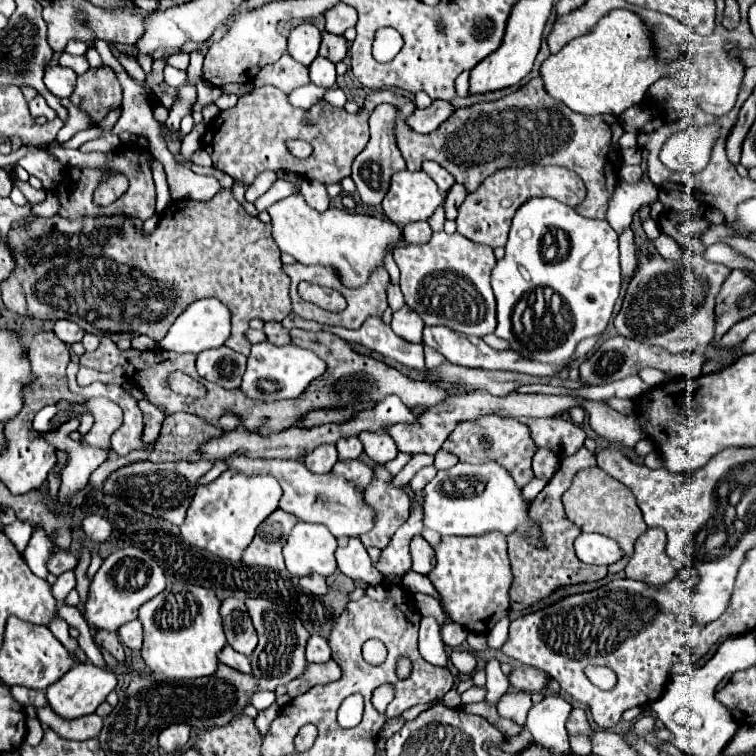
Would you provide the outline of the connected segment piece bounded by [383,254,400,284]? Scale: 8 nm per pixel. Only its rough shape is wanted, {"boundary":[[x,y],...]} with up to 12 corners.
{"boundary":[[392,254],[387,255],[383,264],[390,281],[398,284],[400,272]]}

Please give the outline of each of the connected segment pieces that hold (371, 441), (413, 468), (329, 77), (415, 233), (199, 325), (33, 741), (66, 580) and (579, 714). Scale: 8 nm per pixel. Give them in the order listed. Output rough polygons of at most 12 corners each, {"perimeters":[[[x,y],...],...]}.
{"perimeters":[[[361,432],[367,456],[385,464],[397,446],[385,432]],[[417,454],[392,480],[392,486],[408,485],[421,468],[433,465],[434,456]],[[317,56],[309,66],[315,86],[335,84],[335,64]],[[427,222],[403,226],[403,238],[409,244],[425,244],[431,238]],[[203,298],[173,322],[159,344],[177,354],[219,348],[231,312]],[[37,718],[27,720],[25,740],[37,746],[43,738],[43,728]],[[75,572],[57,578],[51,594],[57,602],[75,588]],[[577,706],[567,718],[569,734],[593,732]]]}

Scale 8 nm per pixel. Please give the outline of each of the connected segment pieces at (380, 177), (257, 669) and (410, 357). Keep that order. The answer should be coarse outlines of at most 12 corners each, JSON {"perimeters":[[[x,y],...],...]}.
{"perimeters":[[[395,108],[369,118],[371,140],[353,162],[363,204],[377,206],[405,168],[395,144]],[[245,604],[259,634],[251,654],[259,688],[307,668],[309,632],[287,608]],[[369,316],[361,330],[343,334],[387,360],[425,370],[423,346],[399,338]]]}

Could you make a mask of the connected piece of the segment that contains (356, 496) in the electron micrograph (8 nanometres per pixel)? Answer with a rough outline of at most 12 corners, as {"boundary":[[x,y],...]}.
{"boundary":[[227,458],[229,468],[275,476],[279,508],[359,538],[375,524],[363,492],[343,476],[285,458]]}

